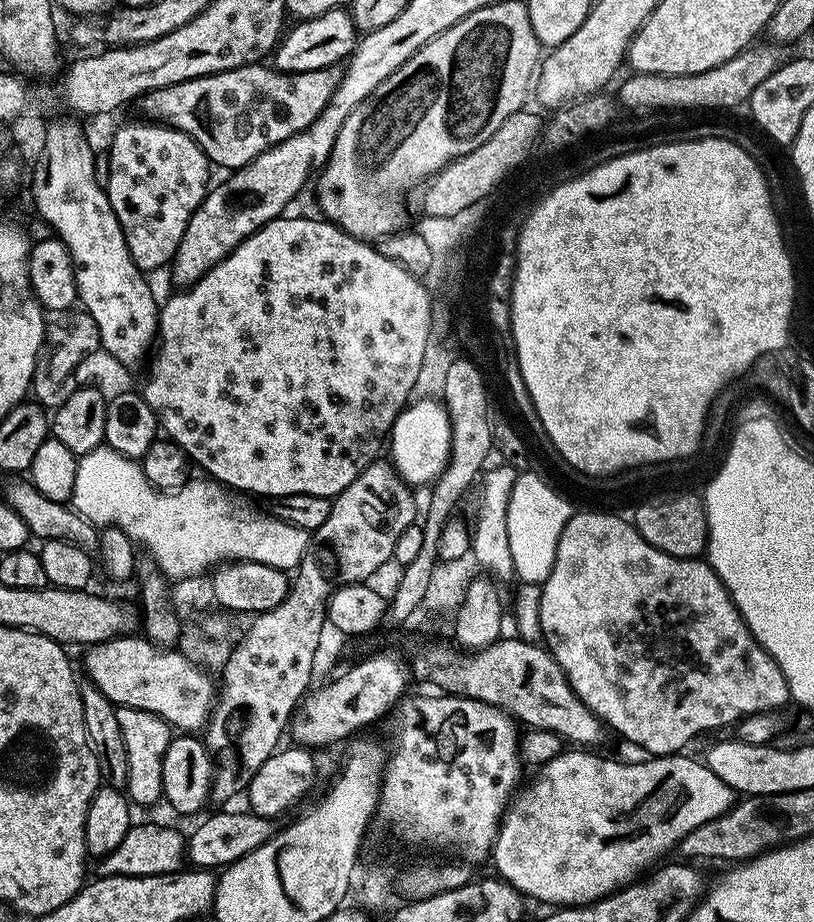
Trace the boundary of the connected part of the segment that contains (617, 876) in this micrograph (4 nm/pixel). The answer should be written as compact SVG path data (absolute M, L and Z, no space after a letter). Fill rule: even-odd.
M564 750L550 762L539 765L537 772L540 773L529 784L527 781L522 790L517 791L511 804L508 805L508 811L505 812L503 820L500 821L500 829L492 847L490 864L496 867L495 875L499 879L505 880L511 888L516 889L529 901L541 900L544 904L552 904L548 906L583 906L592 904L595 900L602 900L633 883L645 870L651 869L657 863L656 856L662 855L667 848L675 849L680 840L686 838L686 834L690 834L690 830L698 830L698 826L726 814L732 809L733 804L737 803L737 793L733 792L730 786L726 786L726 782L722 782L722 778L718 778L718 774L714 774L714 770L710 770L703 759L691 760L688 754L673 754L643 758L644 760L638 761L637 764L619 764L616 760L595 756L592 752L595 751Z

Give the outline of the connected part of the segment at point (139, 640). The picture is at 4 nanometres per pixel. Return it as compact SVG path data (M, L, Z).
M125 634L91 645L87 652L91 679L112 704L146 710L188 734L207 725L218 695L217 685L212 685L213 677L205 669L179 650L159 648L140 634Z

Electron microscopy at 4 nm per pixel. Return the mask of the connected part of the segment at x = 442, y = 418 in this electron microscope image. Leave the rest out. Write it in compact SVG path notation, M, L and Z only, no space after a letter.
M439 399L418 400L409 403L394 422L390 433L390 460L409 485L428 486L437 480L448 464L448 455L452 449L452 423L448 417L448 409Z

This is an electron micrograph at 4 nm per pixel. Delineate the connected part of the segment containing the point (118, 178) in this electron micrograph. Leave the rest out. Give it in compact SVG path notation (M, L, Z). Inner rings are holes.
M128 122L114 134L105 191L122 226L127 249L143 272L171 263L182 234L210 188L212 164L185 132L159 122Z

